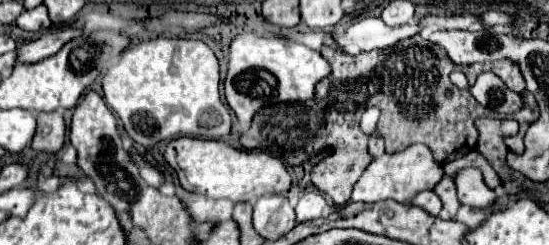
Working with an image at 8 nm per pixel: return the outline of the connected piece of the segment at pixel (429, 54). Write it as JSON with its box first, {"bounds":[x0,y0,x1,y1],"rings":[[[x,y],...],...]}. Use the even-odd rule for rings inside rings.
{"bounds":[240,37,526,207],"rings":[[[420,37],[358,55],[348,55],[328,45],[322,45],[320,53],[332,71],[324,81],[316,83],[316,97],[304,103],[266,105],[256,113],[250,129],[240,137],[240,143],[244,149],[262,147],[282,161],[288,161],[288,165],[312,161],[310,179],[314,187],[340,207],[350,201],[352,187],[362,175],[362,155],[368,153],[368,137],[362,135],[358,127],[360,105],[376,105],[380,109],[378,129],[386,139],[386,151],[404,151],[412,143],[424,143],[432,149],[438,163],[446,163],[464,157],[476,145],[474,117],[478,101],[470,91],[458,89],[450,81],[452,71],[462,71],[468,83],[474,83],[480,73],[494,73],[494,67],[498,67],[496,73],[507,75],[505,83],[509,89],[520,94],[526,88],[522,75],[510,61],[456,65],[442,47],[422,41]],[[446,91],[452,95],[448,97]]]}

